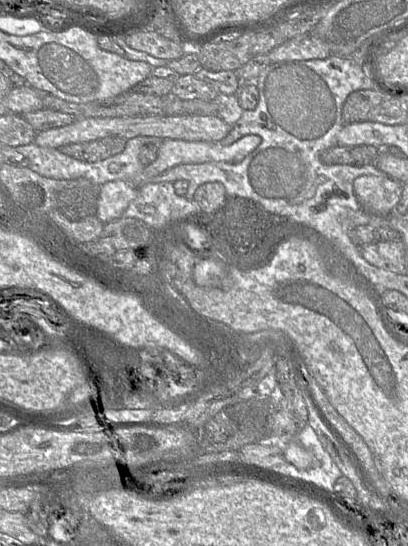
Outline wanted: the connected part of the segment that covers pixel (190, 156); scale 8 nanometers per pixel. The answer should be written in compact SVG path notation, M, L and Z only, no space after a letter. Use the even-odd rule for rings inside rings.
M254 134L246 135L228 146L220 142L165 139L160 145L157 159L145 167L145 175L154 177L180 164L239 163L260 143L261 137Z

